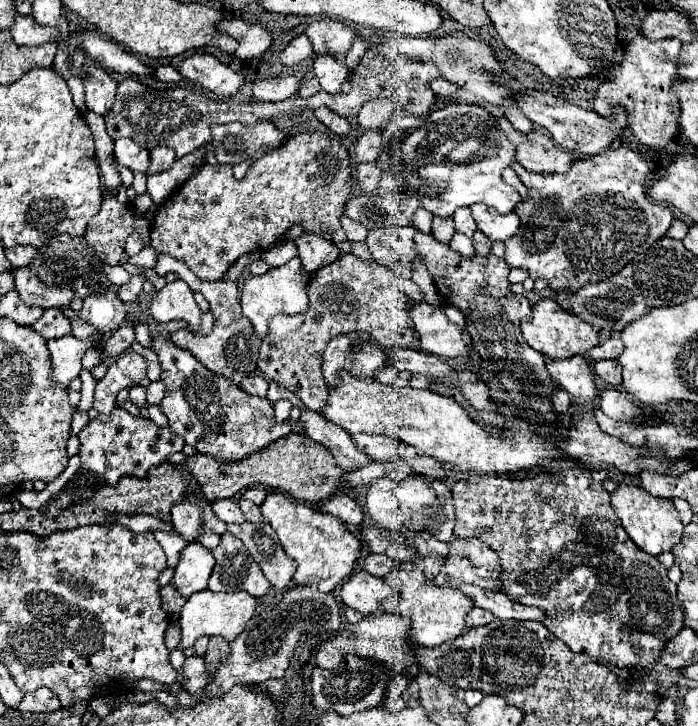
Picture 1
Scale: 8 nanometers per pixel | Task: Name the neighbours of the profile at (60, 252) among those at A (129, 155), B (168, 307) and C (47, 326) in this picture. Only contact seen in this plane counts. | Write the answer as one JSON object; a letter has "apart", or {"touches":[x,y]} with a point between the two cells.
{"A":"apart","B":"apart","C":{"touches":[51,307]}}

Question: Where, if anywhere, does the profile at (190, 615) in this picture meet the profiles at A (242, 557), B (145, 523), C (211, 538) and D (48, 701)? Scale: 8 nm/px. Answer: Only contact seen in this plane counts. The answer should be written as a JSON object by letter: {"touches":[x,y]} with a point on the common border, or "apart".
{"A":{"touches":[233,591]},"B":"apart","C":"apart","D":"apart"}

